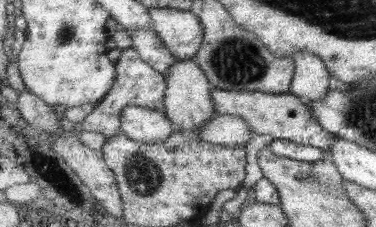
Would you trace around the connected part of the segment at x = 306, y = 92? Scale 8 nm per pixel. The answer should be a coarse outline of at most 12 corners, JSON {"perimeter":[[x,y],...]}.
{"perimeter":[[298,51],[289,92],[322,99],[331,83],[316,54]]}

